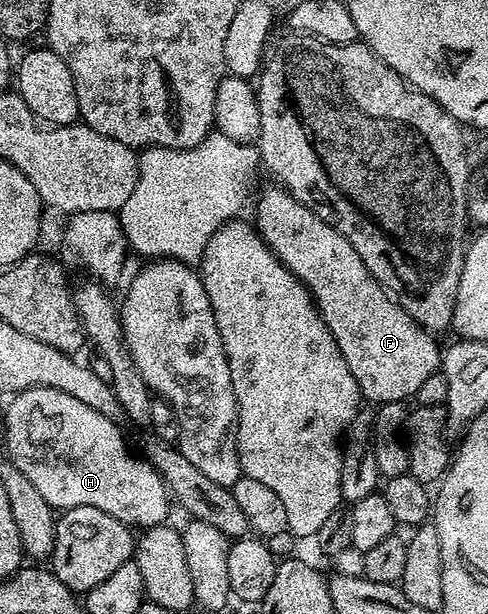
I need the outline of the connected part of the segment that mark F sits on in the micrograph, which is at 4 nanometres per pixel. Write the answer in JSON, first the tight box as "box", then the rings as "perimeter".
{"box":[253,186,441,405],"perimeter":[[[274,186],[260,193],[253,226],[266,241],[267,248],[307,286],[319,306],[319,316],[325,321],[341,357],[345,357],[345,365],[349,365],[349,373],[353,373],[353,381],[357,381],[360,396],[364,400],[372,399],[375,405],[401,403],[415,397],[429,376],[440,370],[441,347],[435,344],[436,336],[401,309],[399,302],[365,269],[365,261],[361,261],[357,249],[349,245],[341,232],[333,229],[308,204],[292,197],[290,191]]]}

